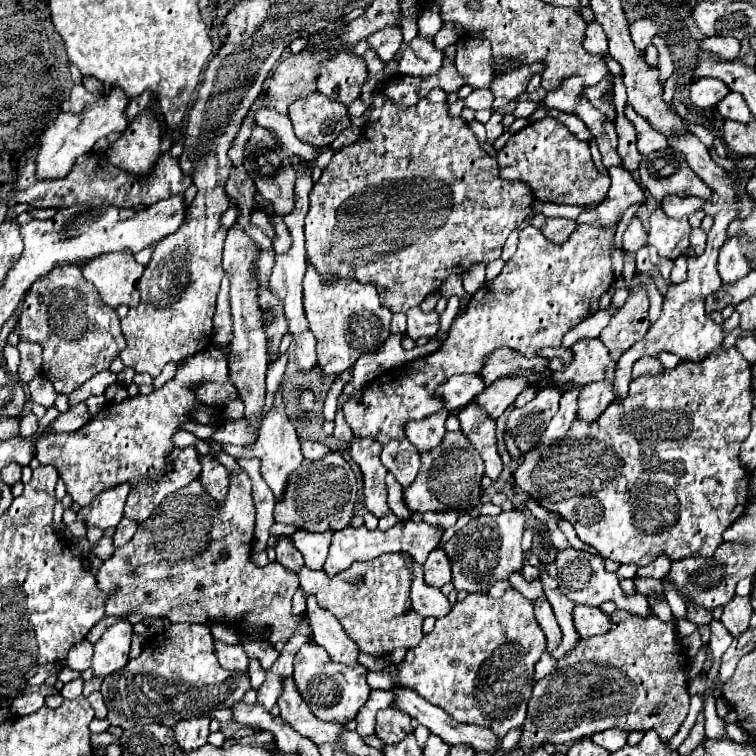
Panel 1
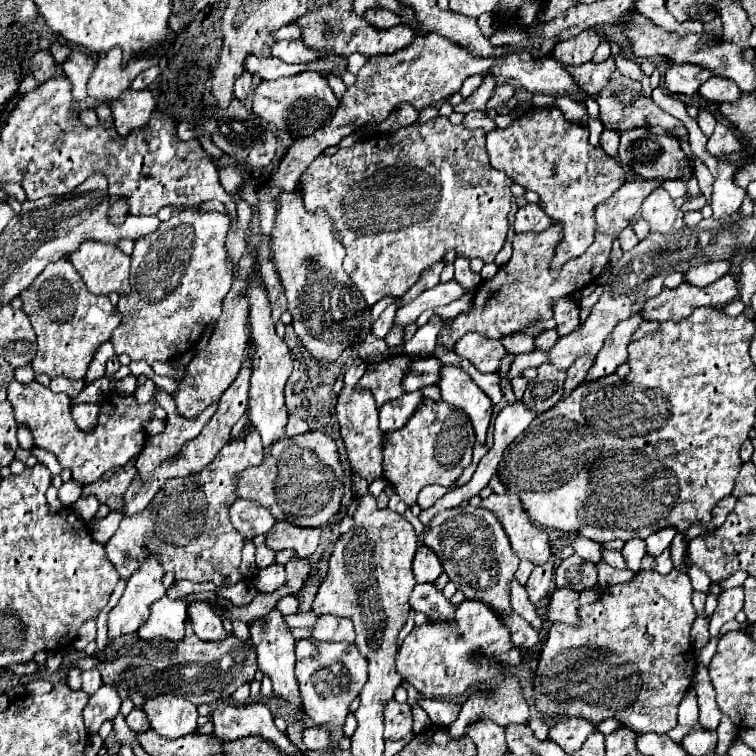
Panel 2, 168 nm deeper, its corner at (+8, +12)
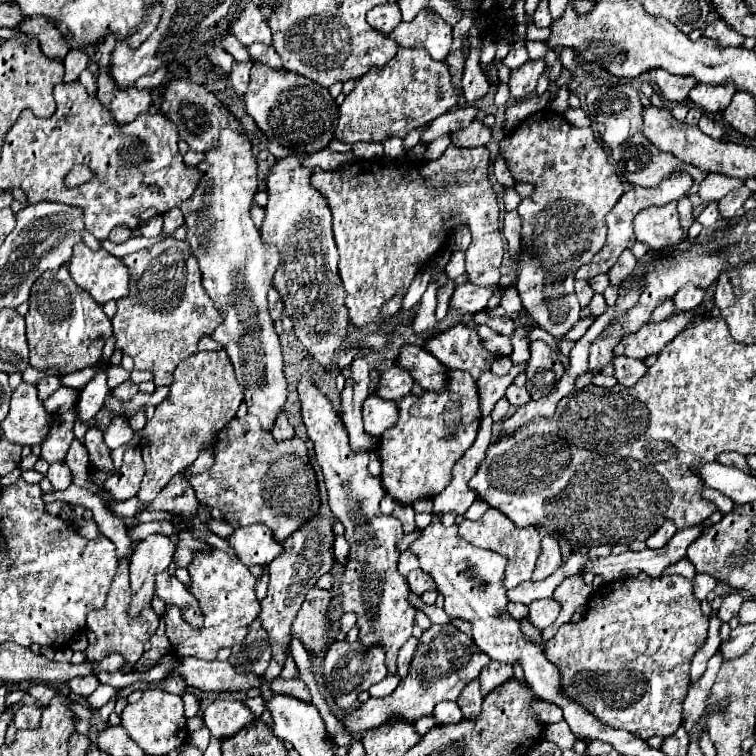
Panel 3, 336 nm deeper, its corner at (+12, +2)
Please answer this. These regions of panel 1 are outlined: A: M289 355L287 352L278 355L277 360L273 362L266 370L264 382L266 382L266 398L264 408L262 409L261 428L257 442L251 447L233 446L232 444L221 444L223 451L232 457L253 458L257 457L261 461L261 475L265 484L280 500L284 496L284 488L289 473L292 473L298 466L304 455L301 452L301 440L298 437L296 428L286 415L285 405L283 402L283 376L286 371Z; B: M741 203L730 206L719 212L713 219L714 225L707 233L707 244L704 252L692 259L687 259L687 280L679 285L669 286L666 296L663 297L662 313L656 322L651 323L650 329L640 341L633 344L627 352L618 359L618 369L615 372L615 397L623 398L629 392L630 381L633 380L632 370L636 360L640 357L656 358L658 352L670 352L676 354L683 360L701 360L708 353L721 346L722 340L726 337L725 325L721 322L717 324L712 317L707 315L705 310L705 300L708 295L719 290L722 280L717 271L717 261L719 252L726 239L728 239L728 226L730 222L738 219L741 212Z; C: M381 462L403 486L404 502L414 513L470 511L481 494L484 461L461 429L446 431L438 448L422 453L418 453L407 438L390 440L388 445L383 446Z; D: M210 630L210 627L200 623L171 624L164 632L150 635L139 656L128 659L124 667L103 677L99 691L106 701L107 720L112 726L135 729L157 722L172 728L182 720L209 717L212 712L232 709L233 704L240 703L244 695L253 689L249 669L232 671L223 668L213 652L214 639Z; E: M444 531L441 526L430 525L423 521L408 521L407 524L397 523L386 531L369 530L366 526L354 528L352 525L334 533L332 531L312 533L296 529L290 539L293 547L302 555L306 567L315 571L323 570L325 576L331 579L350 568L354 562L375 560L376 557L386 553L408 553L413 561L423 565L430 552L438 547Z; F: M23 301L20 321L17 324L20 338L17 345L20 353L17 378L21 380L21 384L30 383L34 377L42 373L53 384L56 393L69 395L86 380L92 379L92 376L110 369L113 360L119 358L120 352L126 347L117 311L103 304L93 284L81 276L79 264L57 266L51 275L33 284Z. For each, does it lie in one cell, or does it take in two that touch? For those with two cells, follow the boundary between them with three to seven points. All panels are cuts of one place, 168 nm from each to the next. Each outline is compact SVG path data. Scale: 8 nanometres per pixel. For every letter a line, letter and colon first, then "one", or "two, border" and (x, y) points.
A: two, border (280, 389), (273, 396), (271, 406), (264, 415), (263, 420)
B: one
C: two, border (420, 453), (418, 471), (414, 479), (403, 488)
D: one
E: two, border (333, 533), (327, 556), (321, 567), (322, 569)
F: two, border (20, 339), (35, 341), (42, 348), (41, 372)

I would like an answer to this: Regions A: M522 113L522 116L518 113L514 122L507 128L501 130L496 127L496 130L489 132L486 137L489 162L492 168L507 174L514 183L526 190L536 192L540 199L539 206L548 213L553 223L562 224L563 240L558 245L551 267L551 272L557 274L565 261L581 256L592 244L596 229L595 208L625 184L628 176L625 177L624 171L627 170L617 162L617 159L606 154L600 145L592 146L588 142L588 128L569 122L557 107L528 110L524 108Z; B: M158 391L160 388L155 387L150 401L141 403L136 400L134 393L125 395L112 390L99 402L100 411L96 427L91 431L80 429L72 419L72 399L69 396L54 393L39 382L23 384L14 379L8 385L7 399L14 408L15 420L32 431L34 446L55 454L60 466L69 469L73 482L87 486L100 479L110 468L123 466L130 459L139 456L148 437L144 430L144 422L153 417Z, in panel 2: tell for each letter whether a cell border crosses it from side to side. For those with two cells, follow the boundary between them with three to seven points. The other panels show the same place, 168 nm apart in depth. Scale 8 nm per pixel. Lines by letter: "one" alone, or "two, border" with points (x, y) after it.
A: one
B: one

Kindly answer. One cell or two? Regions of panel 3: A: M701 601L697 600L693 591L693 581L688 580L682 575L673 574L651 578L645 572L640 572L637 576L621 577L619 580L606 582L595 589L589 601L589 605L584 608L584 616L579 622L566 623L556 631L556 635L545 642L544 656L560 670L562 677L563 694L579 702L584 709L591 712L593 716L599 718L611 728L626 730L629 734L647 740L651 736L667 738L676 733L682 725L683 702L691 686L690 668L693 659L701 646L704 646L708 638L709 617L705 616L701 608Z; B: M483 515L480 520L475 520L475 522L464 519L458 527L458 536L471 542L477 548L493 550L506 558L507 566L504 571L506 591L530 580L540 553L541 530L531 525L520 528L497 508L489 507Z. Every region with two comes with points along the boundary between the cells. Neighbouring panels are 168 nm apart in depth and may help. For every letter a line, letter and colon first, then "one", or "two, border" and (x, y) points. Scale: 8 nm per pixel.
A: one
B: one

